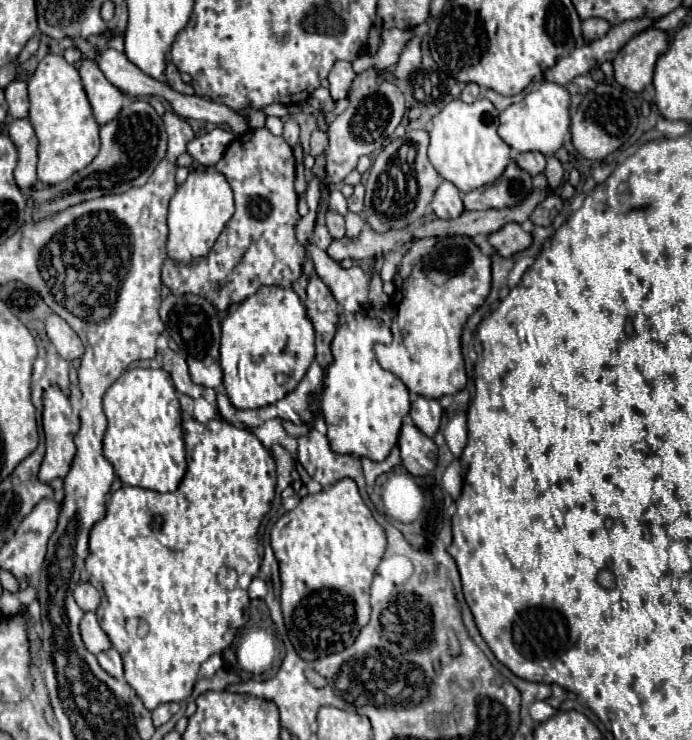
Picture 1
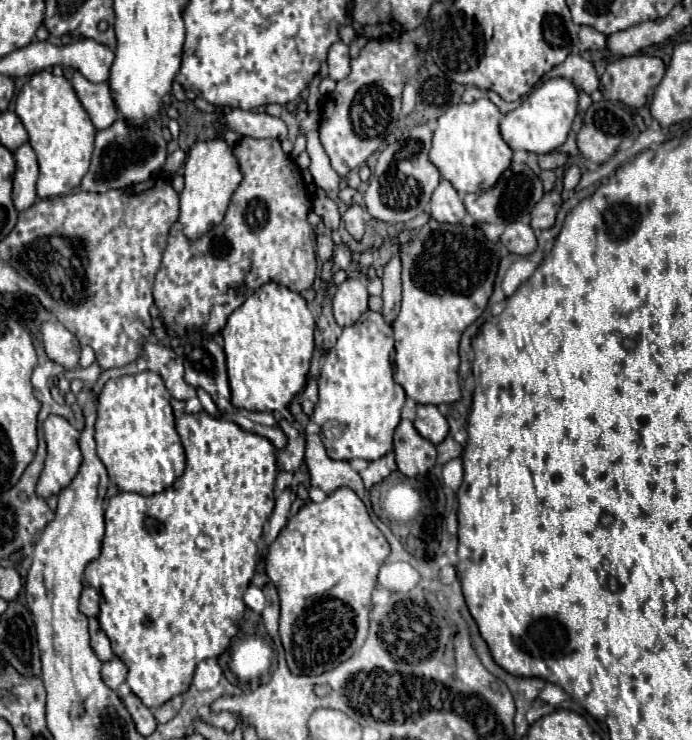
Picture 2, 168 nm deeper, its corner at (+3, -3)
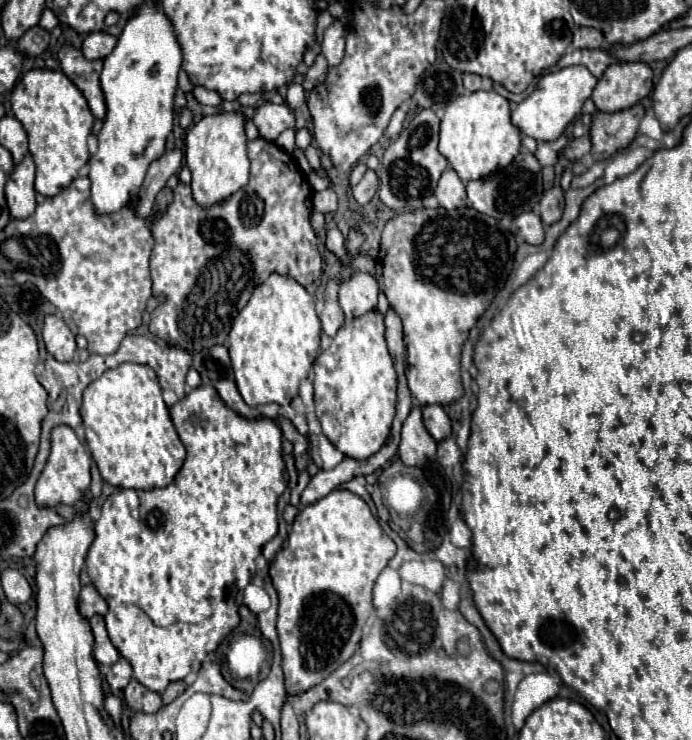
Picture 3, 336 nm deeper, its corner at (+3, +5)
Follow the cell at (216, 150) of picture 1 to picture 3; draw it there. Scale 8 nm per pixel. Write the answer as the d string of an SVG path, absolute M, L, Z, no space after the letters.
M173 148L173 150L165 152L161 158L157 158L155 162L151 162L151 166L147 170L147 176L145 176L145 182L143 182L141 190L139 190L137 204L135 204L135 210L137 210L139 216L145 218L145 216L151 214L155 194L181 168L181 162L183 162L183 154L181 154L179 148Z

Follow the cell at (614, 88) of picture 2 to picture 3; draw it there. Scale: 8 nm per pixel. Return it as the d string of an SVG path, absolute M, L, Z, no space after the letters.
M615 62L593 90L597 110L617 112L635 106L653 88L653 68L645 62Z

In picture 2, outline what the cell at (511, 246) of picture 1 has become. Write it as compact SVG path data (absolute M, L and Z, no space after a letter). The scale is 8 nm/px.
M511 222L503 236L501 236L501 244L513 252L513 254L521 254L521 256L527 256L531 252L535 252L537 248L537 238L535 238L535 232L529 224L523 224L523 222Z

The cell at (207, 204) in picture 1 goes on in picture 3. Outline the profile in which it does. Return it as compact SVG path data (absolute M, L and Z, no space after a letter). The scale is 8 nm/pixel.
M223 112L201 118L185 138L185 162L191 170L193 200L201 208L209 208L221 200L227 200L249 180L247 138L243 130L243 116L237 112Z

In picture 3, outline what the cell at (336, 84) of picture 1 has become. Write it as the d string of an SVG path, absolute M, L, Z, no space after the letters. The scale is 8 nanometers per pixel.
M335 20L323 34L323 44L321 44L321 52L327 60L329 66L339 66L343 56L345 56L345 36L347 36L347 28Z

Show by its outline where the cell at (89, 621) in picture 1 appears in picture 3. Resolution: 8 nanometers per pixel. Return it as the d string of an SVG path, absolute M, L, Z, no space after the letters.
M95 614L89 622L91 622L93 636L95 636L95 650L93 650L95 660L97 660L99 664L113 664L113 662L117 662L119 652L117 652L117 648L111 644L111 640L109 640L109 636L107 636L103 616Z

